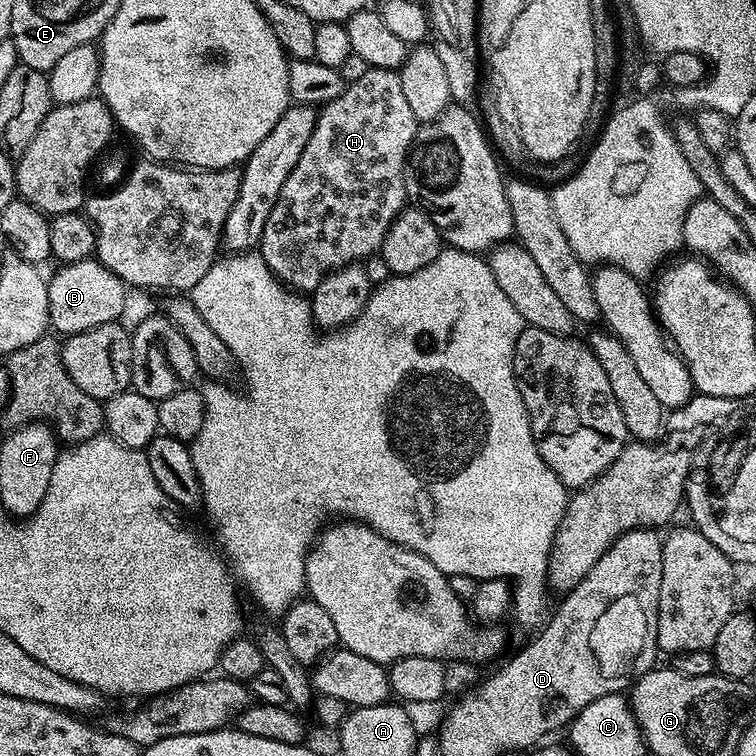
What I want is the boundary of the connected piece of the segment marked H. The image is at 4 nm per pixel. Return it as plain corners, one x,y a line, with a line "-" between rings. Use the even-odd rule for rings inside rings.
369,66
362,78
351,81
340,96
319,109
314,134
310,134
302,158
290,170
290,178
286,178
278,202
274,202
270,218
266,218
258,245
258,255
281,284
310,294
334,270
379,253
390,226
409,203
404,169
408,167
408,153
416,143
417,131
414,113
402,91
400,73
391,68

